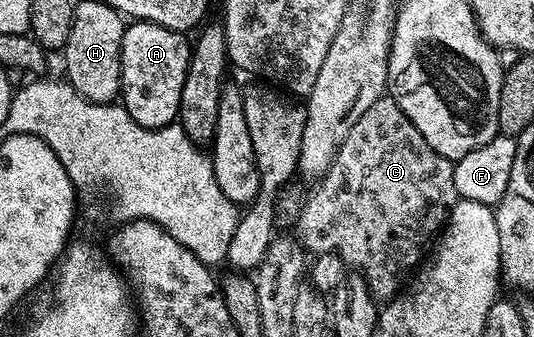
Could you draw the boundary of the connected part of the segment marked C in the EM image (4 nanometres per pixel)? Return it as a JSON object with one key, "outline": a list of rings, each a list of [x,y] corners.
{"outline":[[[385,95],[353,123],[353,131],[345,135],[345,143],[341,143],[329,169],[312,184],[315,186],[311,194],[304,199],[295,217],[294,236],[308,254],[337,253],[347,267],[365,279],[376,302],[392,301],[399,296],[404,284],[402,273],[410,274],[420,264],[423,244],[430,242],[447,223],[457,200],[454,170],[452,158],[433,151],[433,147],[425,143],[425,135],[413,127],[409,115],[401,111],[393,98]]]}

